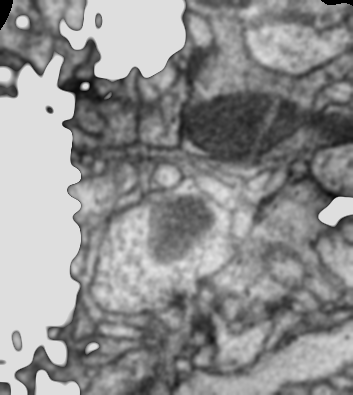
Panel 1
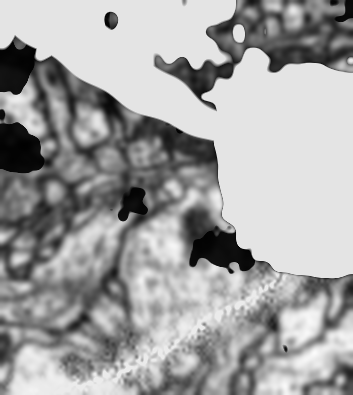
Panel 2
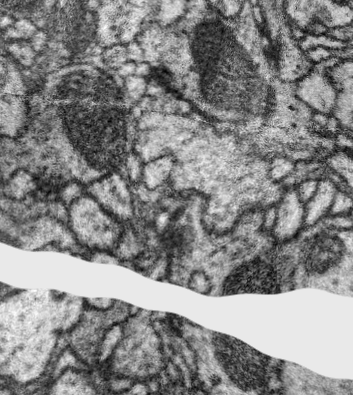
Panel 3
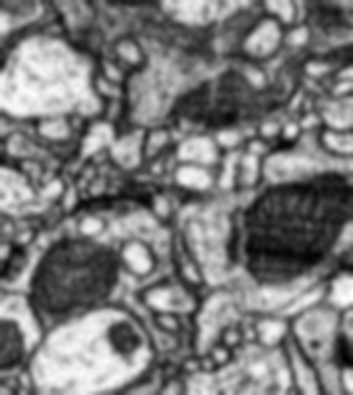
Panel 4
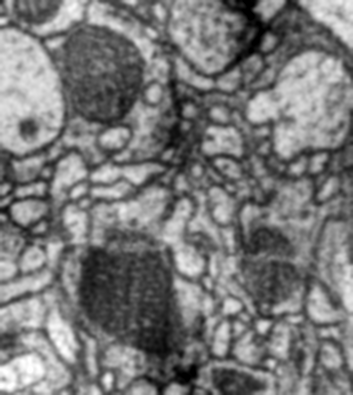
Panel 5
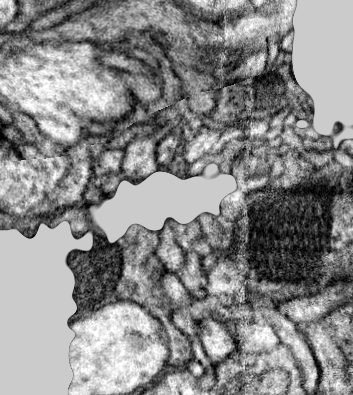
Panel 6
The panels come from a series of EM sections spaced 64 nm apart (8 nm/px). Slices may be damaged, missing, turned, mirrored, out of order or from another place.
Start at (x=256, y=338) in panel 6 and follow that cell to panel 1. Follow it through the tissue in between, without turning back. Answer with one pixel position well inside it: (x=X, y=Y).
(x=235, y=352)

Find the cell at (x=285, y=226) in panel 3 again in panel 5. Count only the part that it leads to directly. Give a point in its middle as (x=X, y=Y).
(x=70, y=170)

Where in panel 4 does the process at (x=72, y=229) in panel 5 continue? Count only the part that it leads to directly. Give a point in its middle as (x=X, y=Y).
(x=218, y=312)

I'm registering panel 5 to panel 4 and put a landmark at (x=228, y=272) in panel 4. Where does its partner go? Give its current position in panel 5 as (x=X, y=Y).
(x=95, y=229)

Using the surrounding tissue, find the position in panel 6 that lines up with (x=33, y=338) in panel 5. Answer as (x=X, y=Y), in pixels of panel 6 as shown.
(x=340, y=323)

